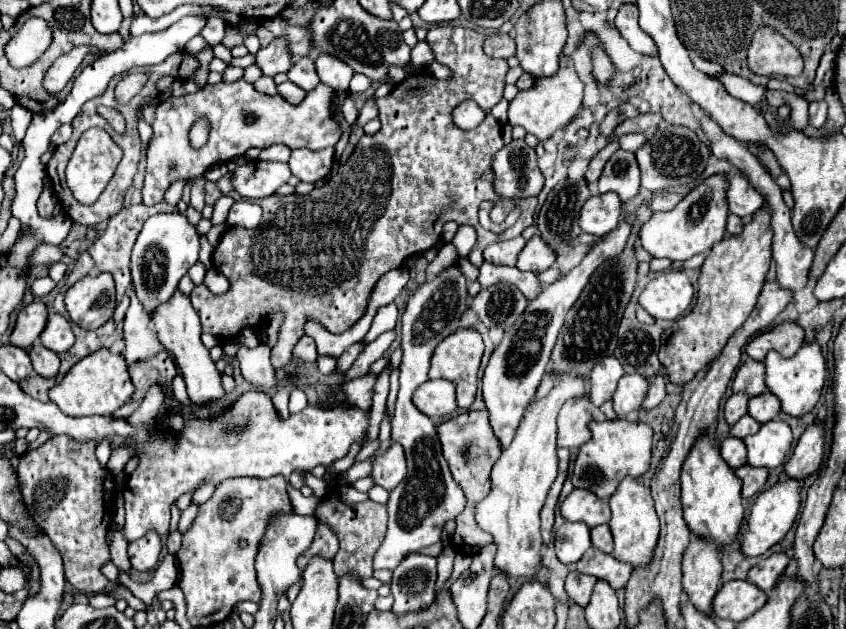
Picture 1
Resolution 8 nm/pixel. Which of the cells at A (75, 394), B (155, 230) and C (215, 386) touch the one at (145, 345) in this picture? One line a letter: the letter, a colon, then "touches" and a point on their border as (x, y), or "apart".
A: touches (124, 358)
B: touches (140, 300)
C: touches (155, 332)

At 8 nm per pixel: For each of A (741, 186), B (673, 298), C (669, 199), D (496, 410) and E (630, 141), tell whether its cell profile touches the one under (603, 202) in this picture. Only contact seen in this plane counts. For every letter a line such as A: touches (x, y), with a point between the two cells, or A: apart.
A: apart
B: apart
C: apart
D: touches (614, 228)
E: apart

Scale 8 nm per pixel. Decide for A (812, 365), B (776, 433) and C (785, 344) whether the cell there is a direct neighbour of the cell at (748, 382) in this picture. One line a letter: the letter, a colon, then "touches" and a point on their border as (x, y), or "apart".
A: touches (764, 374)
B: apart
C: touches (756, 359)

